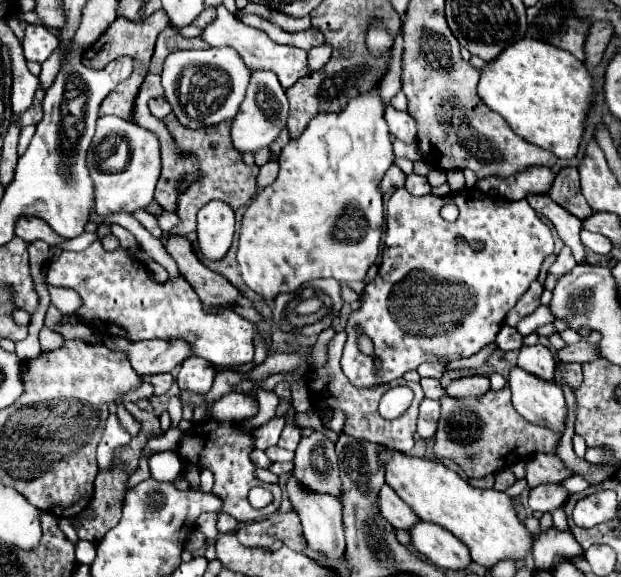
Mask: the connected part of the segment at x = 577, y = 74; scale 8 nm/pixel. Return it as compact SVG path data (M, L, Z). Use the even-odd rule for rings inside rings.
M524 37L522 41L508 45L496 59L486 63L482 67L478 83L478 97L484 101L488 109L500 113L516 135L520 135L532 145L552 151L558 159L570 159L578 151L586 123L586 113L592 103L590 93L592 93L592 79L582 61L578 61L570 51L558 49L546 41L530 37Z

